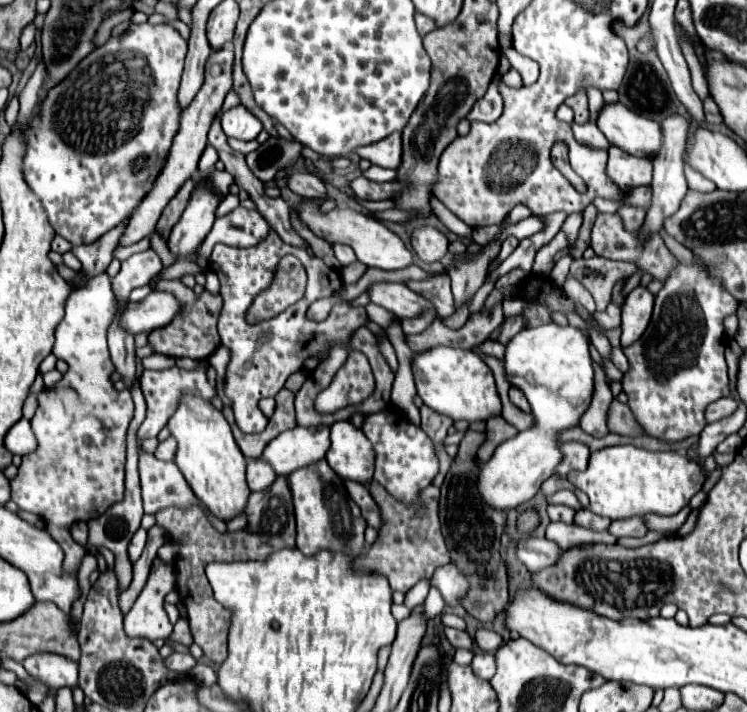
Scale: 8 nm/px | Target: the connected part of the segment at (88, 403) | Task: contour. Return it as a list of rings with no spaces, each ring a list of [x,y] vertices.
[[[106,273],[88,281],[86,287],[74,289],[72,295],[68,297],[66,317],[56,327],[56,343],[52,349],[52,353],[68,353],[68,371],[56,385],[44,389],[38,395],[38,409],[30,421],[32,431],[38,439],[38,447],[34,449],[34,453],[22,457],[16,477],[10,479],[12,501],[20,509],[40,515],[46,521],[46,531],[52,535],[52,539],[62,547],[66,555],[62,567],[74,573],[78,573],[80,563],[86,555],[86,549],[72,539],[70,525],[78,521],[96,519],[98,515],[102,515],[102,511],[106,511],[106,507],[112,507],[114,503],[118,503],[124,491],[126,435],[128,425],[134,417],[134,403],[130,393],[116,391],[110,381],[110,375],[114,373],[114,365],[106,345],[106,327],[110,325],[114,311],[116,311],[114,293],[110,287],[110,277]]]

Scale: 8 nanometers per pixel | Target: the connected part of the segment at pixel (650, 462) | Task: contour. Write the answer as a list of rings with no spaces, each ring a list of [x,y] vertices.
[[[614,445],[594,451],[586,471],[572,471],[568,481],[590,497],[590,511],[608,519],[658,513],[676,515],[702,489],[706,475],[700,465],[676,451],[646,451],[632,445]]]

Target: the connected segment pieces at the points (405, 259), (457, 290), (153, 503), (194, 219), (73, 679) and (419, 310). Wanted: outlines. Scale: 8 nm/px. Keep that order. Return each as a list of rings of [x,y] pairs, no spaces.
[[[300,201],[298,207],[294,207],[294,211],[298,213],[298,219],[320,239],[328,241],[328,243],[342,243],[354,249],[356,257],[360,263],[368,265],[368,267],[378,267],[378,269],[402,269],[406,265],[412,263],[412,253],[404,247],[404,243],[400,241],[398,235],[394,235],[390,229],[386,229],[384,223],[354,211],[354,209],[332,209],[328,213],[318,211],[320,203],[310,203],[310,201]]]
[[[500,241],[490,243],[484,247],[484,251],[474,257],[468,263],[460,263],[450,269],[450,279],[452,279],[452,295],[454,295],[454,307],[460,309],[464,303],[468,303],[474,293],[482,287],[484,277],[488,273],[488,263],[498,255],[500,251]]]
[[[138,437],[140,449],[140,481],[144,513],[158,513],[166,507],[190,507],[198,505],[198,499],[174,461],[160,461],[152,453],[142,451],[142,439]]]
[[[202,175],[196,181],[188,207],[184,209],[180,221],[174,225],[174,229],[170,233],[168,247],[174,257],[194,253],[202,245],[204,237],[208,235],[208,231],[216,219],[216,207],[220,203],[220,199],[218,199],[218,195],[206,195],[206,191],[198,191],[198,187],[202,187],[202,183],[206,183],[206,175]]]
[[[30,655],[22,661],[28,675],[36,681],[44,683],[50,689],[60,689],[64,685],[76,687],[78,685],[78,663],[66,659],[64,655]]]
[[[374,283],[368,287],[372,303],[392,311],[400,319],[414,319],[426,311],[434,311],[434,305],[408,289],[404,283]]]

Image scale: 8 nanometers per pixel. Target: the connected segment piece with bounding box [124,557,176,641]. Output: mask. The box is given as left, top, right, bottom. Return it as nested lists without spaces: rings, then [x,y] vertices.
[[[154,559],[146,587],[138,595],[132,609],[124,615],[124,631],[128,637],[146,637],[150,641],[166,639],[172,633],[172,623],[164,611],[164,597],[174,591],[174,565]]]

